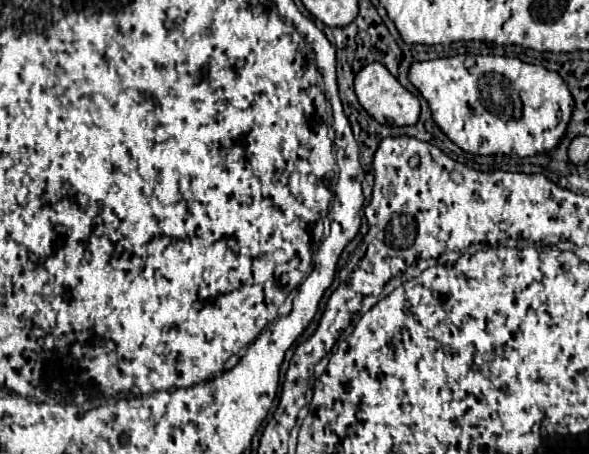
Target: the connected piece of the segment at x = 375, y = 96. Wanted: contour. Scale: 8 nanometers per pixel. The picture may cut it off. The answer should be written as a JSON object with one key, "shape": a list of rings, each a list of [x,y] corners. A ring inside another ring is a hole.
{"shape":[[[371,62],[355,74],[355,94],[361,106],[381,124],[389,122],[397,126],[409,126],[415,124],[419,118],[419,100],[407,88],[403,88],[381,62]]]}

